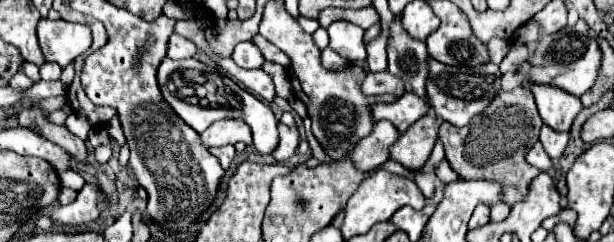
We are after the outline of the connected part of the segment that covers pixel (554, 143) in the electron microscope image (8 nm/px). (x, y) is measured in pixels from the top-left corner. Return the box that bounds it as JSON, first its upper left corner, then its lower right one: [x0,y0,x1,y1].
[540,125,568,163]

